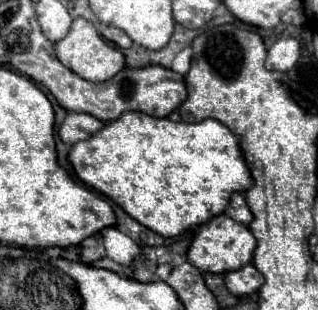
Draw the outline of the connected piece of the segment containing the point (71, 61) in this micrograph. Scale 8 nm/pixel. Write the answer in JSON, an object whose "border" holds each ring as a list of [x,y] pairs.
{"border":[[[81,17],[75,19],[69,33],[61,41],[55,43],[55,57],[65,67],[69,67],[73,73],[77,73],[79,77],[83,77],[87,81],[107,81],[113,75],[117,75],[125,65],[123,51],[105,43],[105,39],[99,37],[97,29],[87,19],[81,19]]]}

